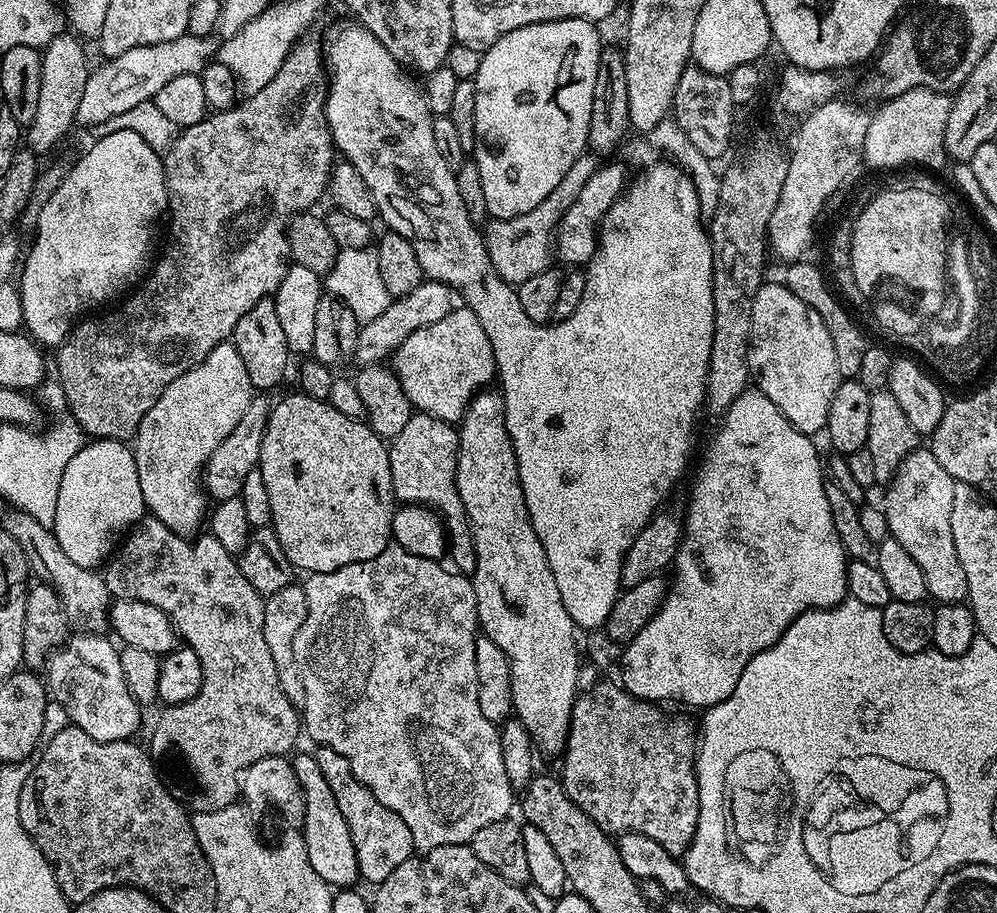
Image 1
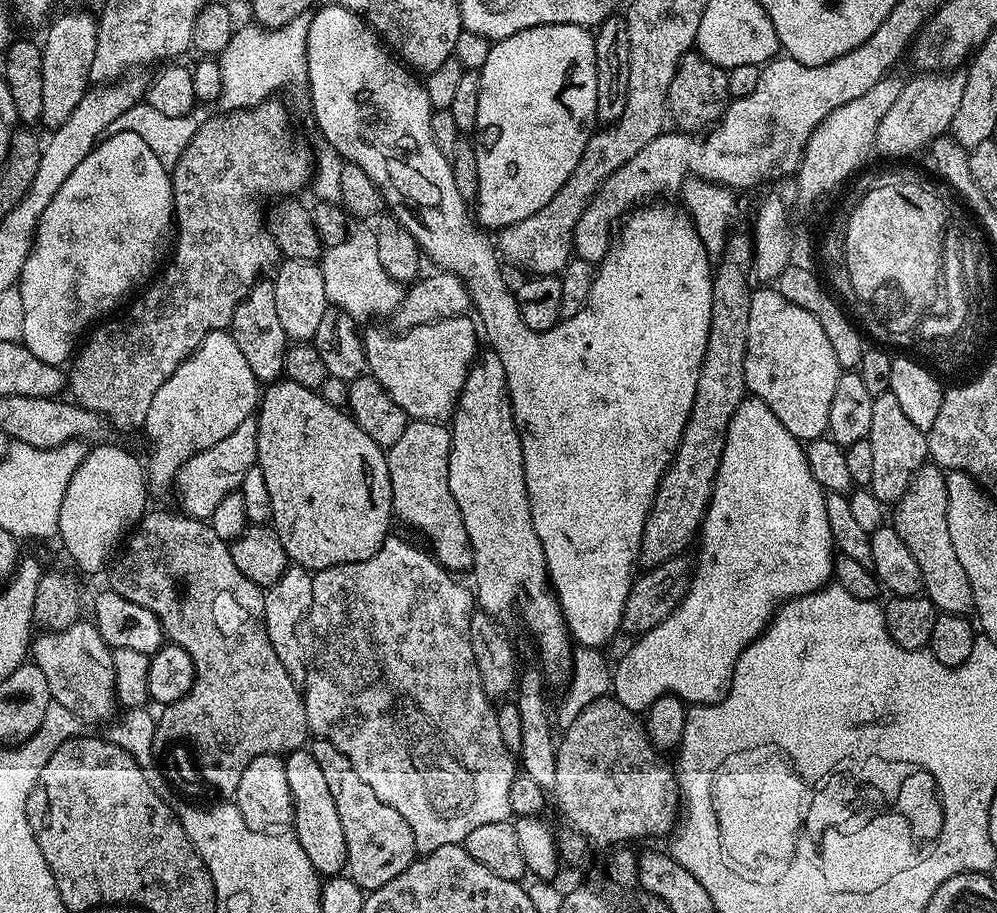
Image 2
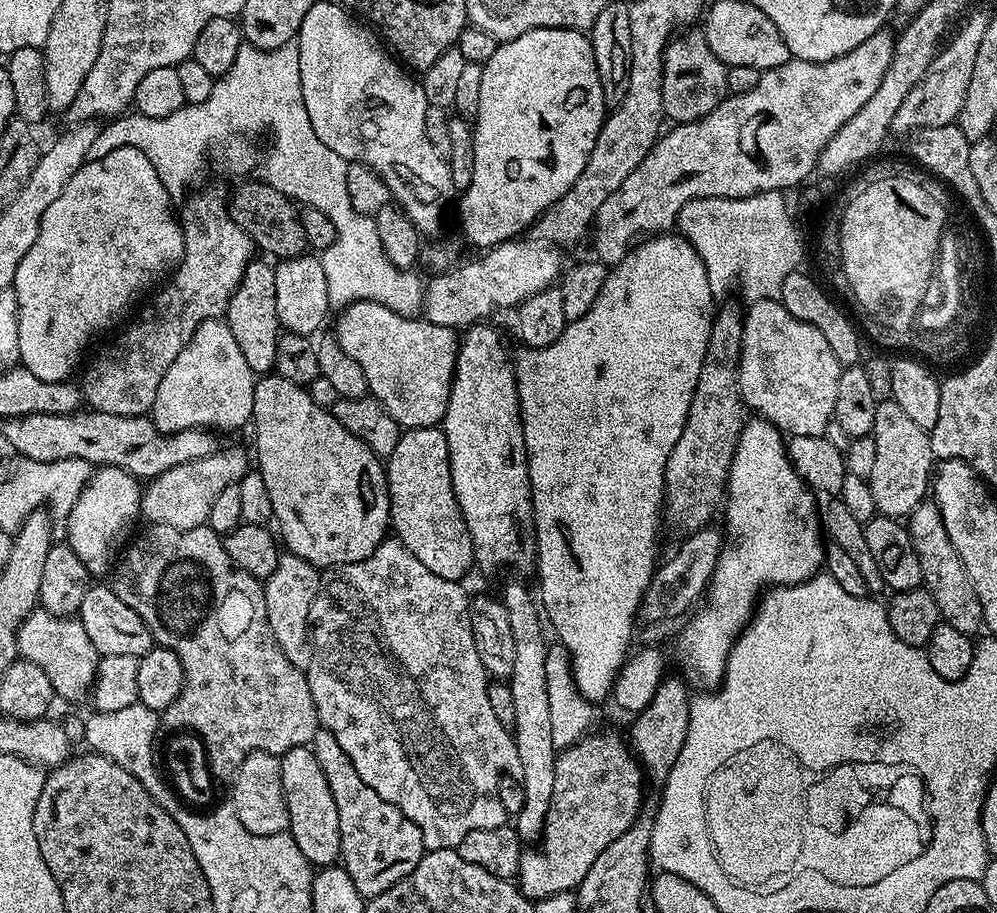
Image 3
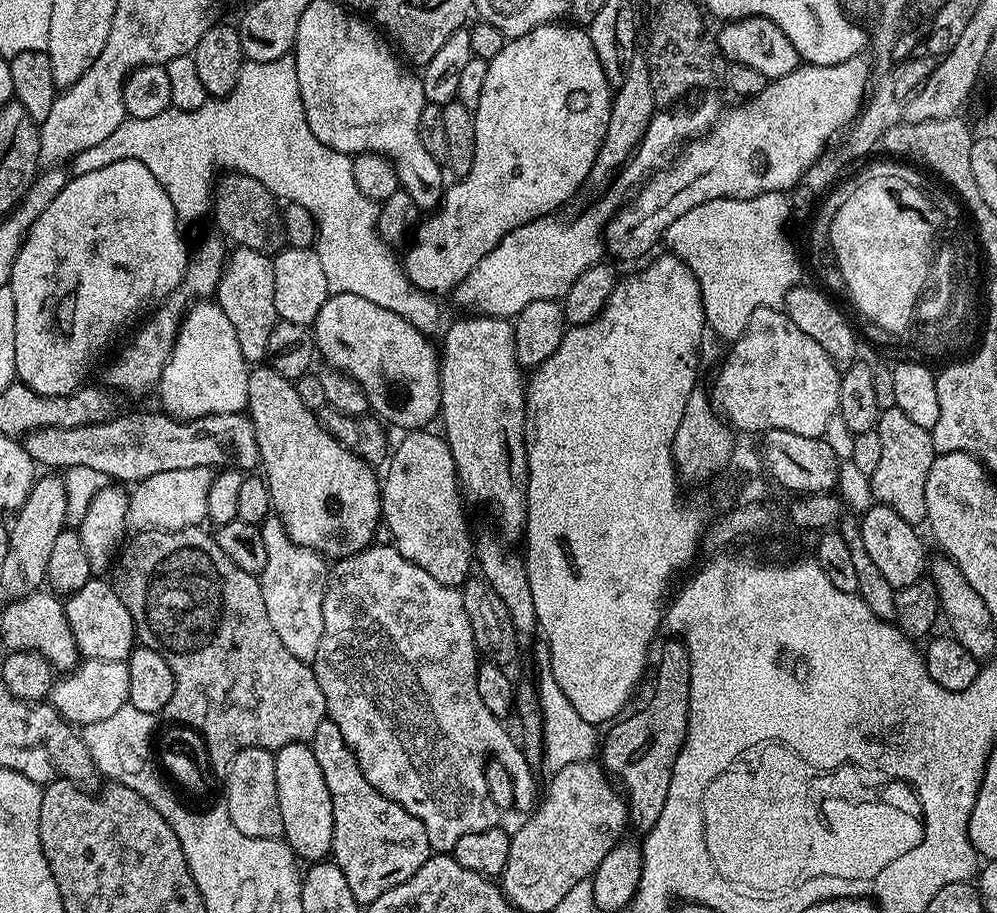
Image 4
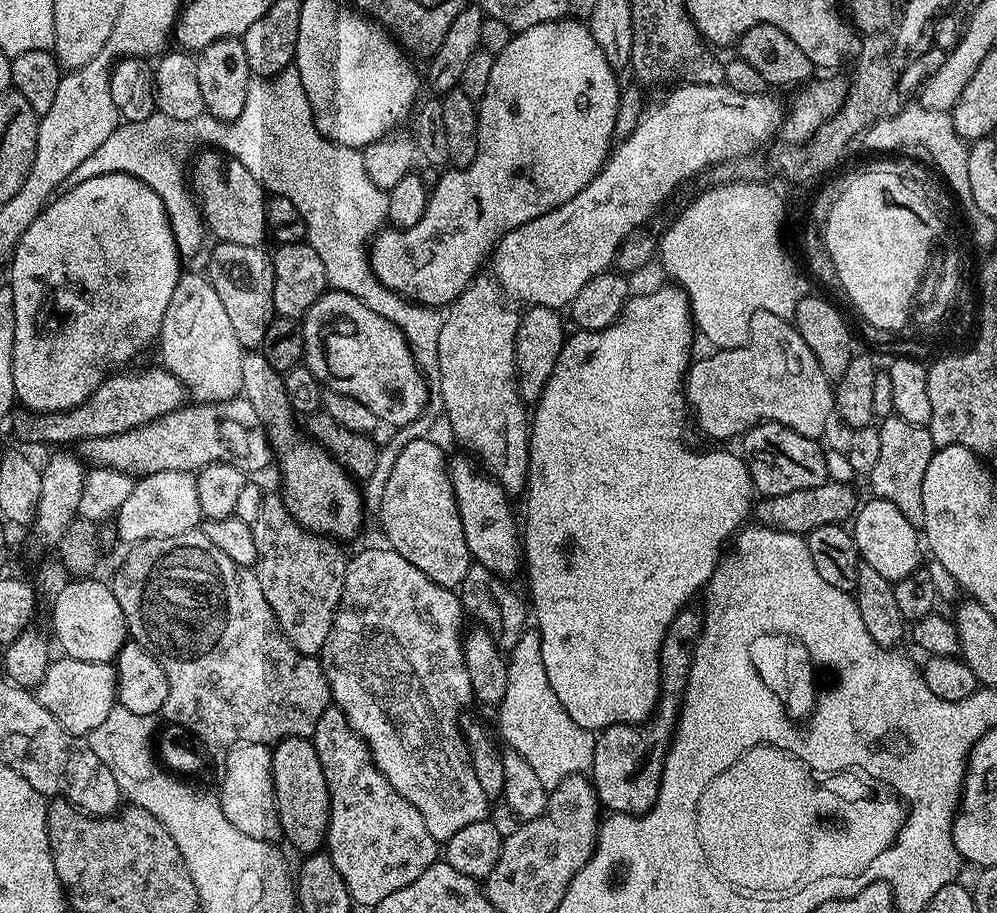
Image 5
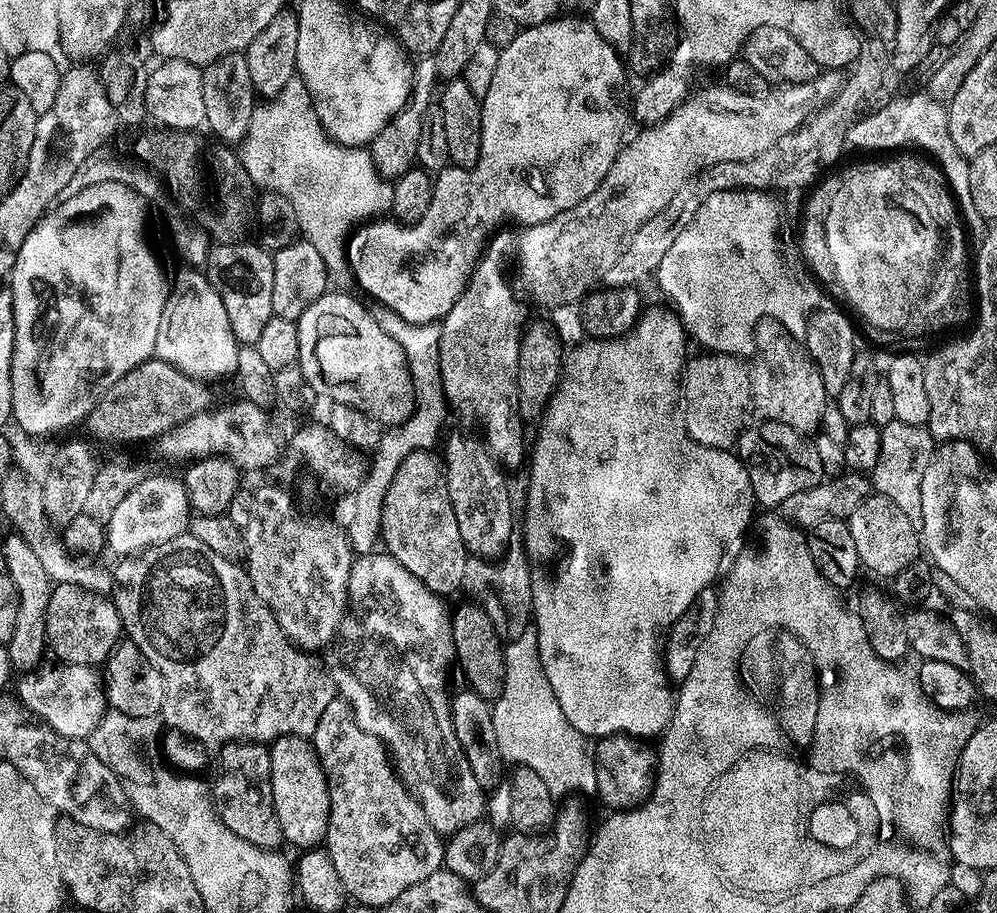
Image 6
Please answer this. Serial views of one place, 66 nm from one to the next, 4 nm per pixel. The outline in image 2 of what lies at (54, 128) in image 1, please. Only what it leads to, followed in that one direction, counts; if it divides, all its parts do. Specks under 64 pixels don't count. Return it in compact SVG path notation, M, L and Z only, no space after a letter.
M79 10L80 12L68 12L60 16L56 21L53 19L47 25L48 33L42 39L42 114L40 124L54 130L74 114L74 106L82 102L82 98L88 93L90 81L90 62L94 62L94 46L96 45L97 17L91 11Z

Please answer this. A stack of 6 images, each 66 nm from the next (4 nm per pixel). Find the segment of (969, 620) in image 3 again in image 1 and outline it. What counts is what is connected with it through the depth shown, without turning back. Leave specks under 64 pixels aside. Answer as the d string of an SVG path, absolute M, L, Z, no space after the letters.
M917 446L892 475L886 488L888 493L882 501L889 537L902 542L910 558L918 562L926 577L928 595L936 604L959 604L968 598L966 573L962 571L962 562L958 562L958 550L950 527L956 483L938 463L938 458L934 458L931 447Z

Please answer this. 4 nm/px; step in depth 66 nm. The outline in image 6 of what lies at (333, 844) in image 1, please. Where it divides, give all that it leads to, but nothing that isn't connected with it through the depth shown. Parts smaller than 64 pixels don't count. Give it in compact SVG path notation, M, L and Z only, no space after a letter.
M280 736L271 741L268 757L272 801L284 840L292 843L296 850L321 847L328 838L330 794L326 774L311 739L303 736Z

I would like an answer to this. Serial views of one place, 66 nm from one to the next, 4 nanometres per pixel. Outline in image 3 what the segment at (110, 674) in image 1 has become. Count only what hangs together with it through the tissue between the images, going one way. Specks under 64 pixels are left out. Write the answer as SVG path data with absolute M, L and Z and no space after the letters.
M37 608L20 623L16 646L17 653L23 659L42 667L53 693L59 699L72 702L85 699L95 684L99 656L78 618L56 616Z

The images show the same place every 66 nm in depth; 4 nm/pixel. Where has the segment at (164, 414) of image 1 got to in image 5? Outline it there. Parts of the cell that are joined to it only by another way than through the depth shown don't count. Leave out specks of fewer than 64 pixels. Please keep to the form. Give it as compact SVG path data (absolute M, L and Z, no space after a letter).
M188 271L181 275L178 286L174 286L174 298L170 298L170 306L162 318L159 344L164 371L180 380L193 401L218 404L241 395L245 349L240 347L226 309L207 275Z

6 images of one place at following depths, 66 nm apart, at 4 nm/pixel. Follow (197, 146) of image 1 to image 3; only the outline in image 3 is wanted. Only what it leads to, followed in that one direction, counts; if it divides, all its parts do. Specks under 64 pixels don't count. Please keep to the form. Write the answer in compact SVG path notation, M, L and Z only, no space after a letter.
M200 192L197 196L189 195L183 201L182 207L184 209L179 209L178 219L184 230L184 256L167 283L155 293L157 296L141 310L140 317L117 340L110 341L93 358L88 369L83 369L85 372L82 396L89 409L119 416L142 416L151 413L158 382L162 382L162 374L170 370L170 362L174 362L174 358L182 354L186 342L190 342L194 330L202 326L202 322L219 320L227 313L230 298L246 266L254 259L252 240L248 232L242 230L242 226L238 226L238 222L232 217L225 197L223 200L212 192Z

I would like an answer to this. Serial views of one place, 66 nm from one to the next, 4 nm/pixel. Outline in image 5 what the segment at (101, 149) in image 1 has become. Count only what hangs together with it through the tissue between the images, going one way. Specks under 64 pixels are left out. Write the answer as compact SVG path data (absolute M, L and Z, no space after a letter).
M125 172L102 174L98 178L87 179L81 185L74 186L69 192L61 191L51 202L41 208L38 218L30 222L30 226L22 234L11 253L12 260L12 297L14 298L14 390L16 400L25 409L33 412L64 412L67 408L78 406L90 398L94 390L103 380L113 375L131 356L136 356L148 343L155 341L160 335L162 318L170 306L170 298L174 298L174 286L178 286L182 275L182 257L174 242L174 230L170 226L170 218L166 214L166 206L150 186L146 186L138 178Z

